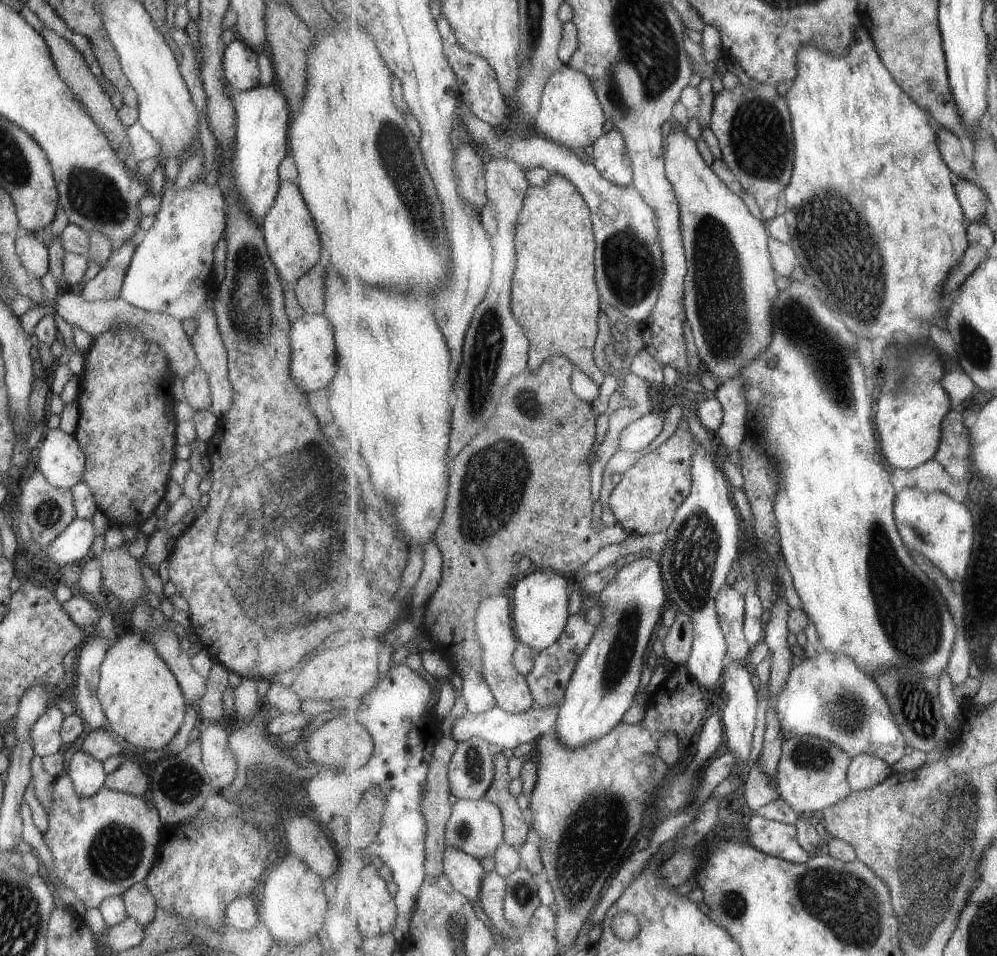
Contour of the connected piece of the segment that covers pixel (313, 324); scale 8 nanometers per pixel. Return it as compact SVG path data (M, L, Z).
M305 313L300 320L291 323L290 344L292 353L290 372L296 386L308 393L326 389L339 368L334 326L330 324L330 320L324 314Z

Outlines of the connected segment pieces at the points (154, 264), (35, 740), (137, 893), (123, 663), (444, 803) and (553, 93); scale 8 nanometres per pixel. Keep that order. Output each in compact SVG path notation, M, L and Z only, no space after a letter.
M167 180L161 197L155 222L144 232L134 250L119 297L145 311L167 314L181 321L192 318L196 322L192 344L199 366L208 376L212 396L209 411L219 419L230 410L234 398L227 350L215 310L208 304L206 284L214 266L214 248L226 230L226 200L218 183L208 186L205 181L196 181L190 188L180 190Z
M56 705L48 706L40 718L34 722L30 740L34 754L46 757L63 751L66 746L60 734L65 714Z
M146 880L131 886L124 894L127 916L136 918L142 926L146 927L152 920L159 907L156 904L154 894L150 893Z
M137 632L119 636L100 666L98 696L107 723L117 738L131 748L162 750L178 734L185 719L184 693L152 642Z
M453 735L446 736L442 741L438 743L434 752L434 760L432 760L432 766L430 766L430 778L428 778L428 785L426 786L426 798L424 798L424 810L426 810L427 818L429 820L428 831L428 862L427 862L427 874L438 878L445 874L446 868L446 852L448 850L447 844L447 832L448 823L452 818L453 806L450 804L450 798L452 798L453 788L451 785L451 764L458 750L459 742Z
M565 64L562 70L558 70L550 78L535 122L546 137L576 150L594 146L604 136L607 118L607 111L596 92L592 78L586 72Z

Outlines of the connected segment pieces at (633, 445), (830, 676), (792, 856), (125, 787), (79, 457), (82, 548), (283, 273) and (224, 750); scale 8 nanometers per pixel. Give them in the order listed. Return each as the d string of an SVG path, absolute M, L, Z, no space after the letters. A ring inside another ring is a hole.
M652 411L620 433L617 450L642 452L664 432L665 411Z
M821 649L818 658L795 665L786 688L776 700L776 714L786 739L816 736L837 744L853 757L872 754L892 766L911 751L880 683L848 654Z
M757 814L751 819L747 831L751 844L766 854L795 863L812 860L811 853L800 840L797 824L789 825Z
M127 759L114 772L107 774L105 786L110 790L144 797L149 789L150 780L139 763Z
M49 429L38 450L37 471L56 488L71 489L83 480L85 454L75 435Z
M76 517L56 540L52 540L46 548L41 548L41 551L60 568L68 564L80 564L82 558L90 552L96 538L92 520Z
M280 182L274 204L263 218L261 226L268 254L281 280L286 282L298 280L318 262L324 261L325 253L321 248L312 213L308 210L296 182Z
M217 718L202 721L199 741L202 762L212 780L212 793L219 793L236 778L238 765L228 746L228 732Z

